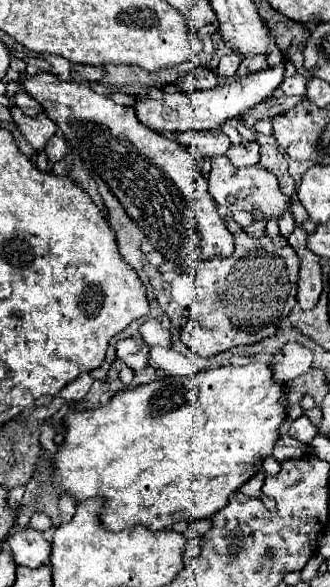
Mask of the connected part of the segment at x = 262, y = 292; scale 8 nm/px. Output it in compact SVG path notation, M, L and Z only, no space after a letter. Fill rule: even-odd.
M232 217L224 221L234 235L234 253L230 257L216 255L198 261L194 279L196 299L188 317L188 329L182 329L182 341L200 357L272 337L278 323L288 317L296 305L300 261L288 239L284 235L250 237Z

